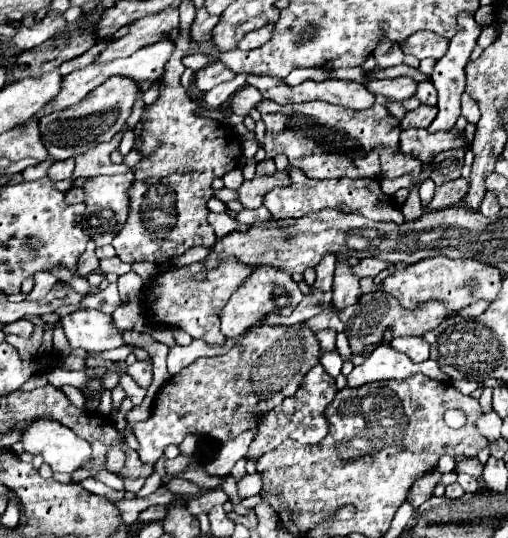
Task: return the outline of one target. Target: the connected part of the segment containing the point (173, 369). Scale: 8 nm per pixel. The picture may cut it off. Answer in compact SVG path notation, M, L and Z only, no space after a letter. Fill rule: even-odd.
M228 338L226 346L214 348L214 346L206 346L206 342L198 342L194 340L190 346L172 346L168 352L168 374L176 376L182 368L190 366L194 360L198 360L200 356L216 356L222 354L224 350L228 350L238 338Z

